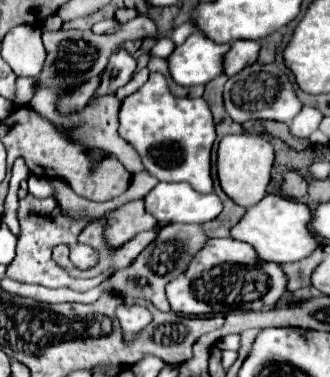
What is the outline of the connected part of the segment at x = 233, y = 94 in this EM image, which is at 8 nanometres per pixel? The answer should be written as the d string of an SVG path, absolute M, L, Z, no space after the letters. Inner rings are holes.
M251 64L243 68L239 74L231 76L223 88L223 104L225 104L225 112L237 124L257 118L289 124L289 120L293 120L293 116L297 116L297 112L301 110L301 102L295 96L293 84L285 68L277 64Z

